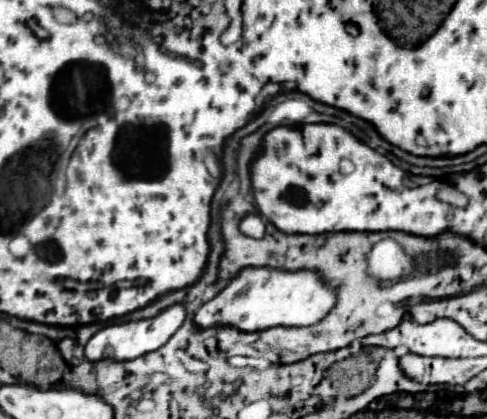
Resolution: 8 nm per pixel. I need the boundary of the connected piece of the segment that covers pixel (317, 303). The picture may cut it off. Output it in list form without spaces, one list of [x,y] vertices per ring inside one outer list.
[[[246,267],[214,299],[196,311],[194,325],[198,329],[226,325],[246,333],[266,331],[270,327],[306,327],[324,319],[334,305],[334,289],[322,283],[316,271],[288,273],[268,267]]]

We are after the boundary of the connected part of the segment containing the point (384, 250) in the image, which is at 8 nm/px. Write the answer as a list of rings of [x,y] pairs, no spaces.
[[[394,239],[378,241],[368,253],[368,275],[378,281],[398,281],[412,271],[408,255]]]

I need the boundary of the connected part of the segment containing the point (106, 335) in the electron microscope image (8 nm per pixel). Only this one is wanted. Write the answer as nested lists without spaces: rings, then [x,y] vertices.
[[[172,305],[154,319],[142,319],[142,321],[130,321],[130,323],[116,323],[102,331],[98,331],[86,345],[86,359],[88,361],[102,361],[102,359],[116,359],[116,361],[130,361],[136,357],[142,357],[150,351],[160,349],[184,323],[186,311],[182,305]]]

